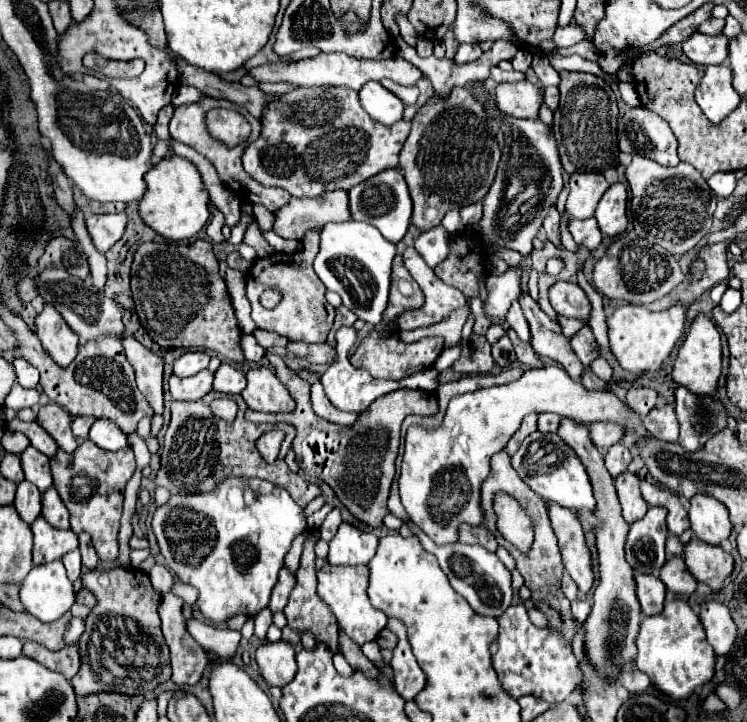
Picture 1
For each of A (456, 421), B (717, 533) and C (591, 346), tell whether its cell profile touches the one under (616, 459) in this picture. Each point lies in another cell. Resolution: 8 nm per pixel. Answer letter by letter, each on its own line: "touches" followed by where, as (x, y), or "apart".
A: touches (626, 447)
B: apart
C: apart

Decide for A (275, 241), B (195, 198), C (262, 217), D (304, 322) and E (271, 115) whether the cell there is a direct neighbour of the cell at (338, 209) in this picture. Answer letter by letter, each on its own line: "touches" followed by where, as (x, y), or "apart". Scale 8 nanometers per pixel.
A: touches (284, 237)
B: apart
C: touches (273, 220)
D: touches (308, 229)
E: touches (319, 195)

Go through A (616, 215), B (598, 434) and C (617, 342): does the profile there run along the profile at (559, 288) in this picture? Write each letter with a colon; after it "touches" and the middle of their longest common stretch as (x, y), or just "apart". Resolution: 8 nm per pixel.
A: apart
B: apart
C: apart

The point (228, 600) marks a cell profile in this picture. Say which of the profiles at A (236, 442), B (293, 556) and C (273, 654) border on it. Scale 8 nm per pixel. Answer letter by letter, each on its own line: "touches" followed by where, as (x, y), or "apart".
A: touches (245, 477)
B: touches (290, 547)
C: apart

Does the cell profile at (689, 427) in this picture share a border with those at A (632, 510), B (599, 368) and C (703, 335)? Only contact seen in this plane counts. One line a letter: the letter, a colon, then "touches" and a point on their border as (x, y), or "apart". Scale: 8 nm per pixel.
A: apart
B: apart
C: touches (694, 393)

